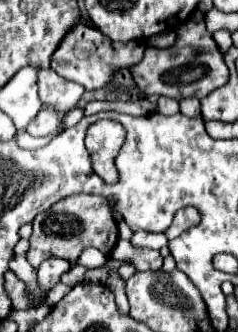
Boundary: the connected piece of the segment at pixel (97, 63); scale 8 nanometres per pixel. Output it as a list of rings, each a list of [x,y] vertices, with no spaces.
[[[78,23],[60,43],[58,51],[52,55],[52,69],[68,81],[82,85],[86,91],[102,89],[108,85],[112,71],[120,67],[136,65],[144,55],[146,43],[144,41],[130,41],[130,43],[112,43],[106,39],[98,29],[92,29],[84,23]]]

